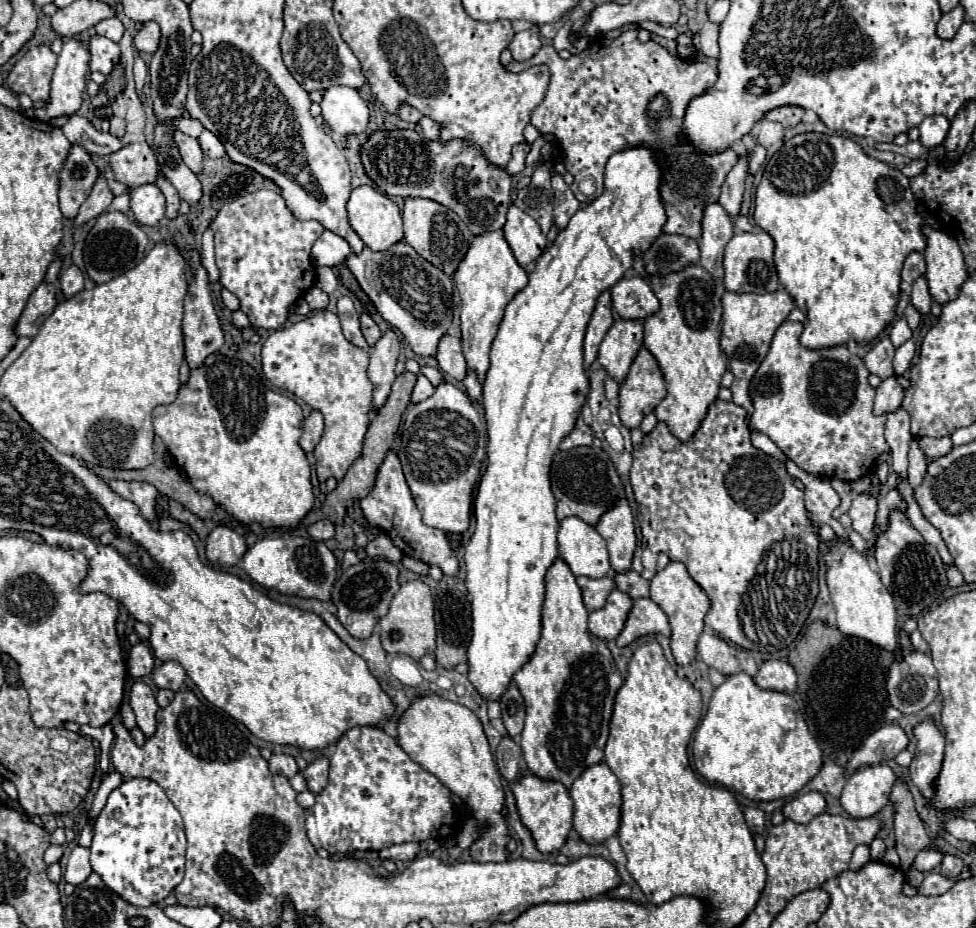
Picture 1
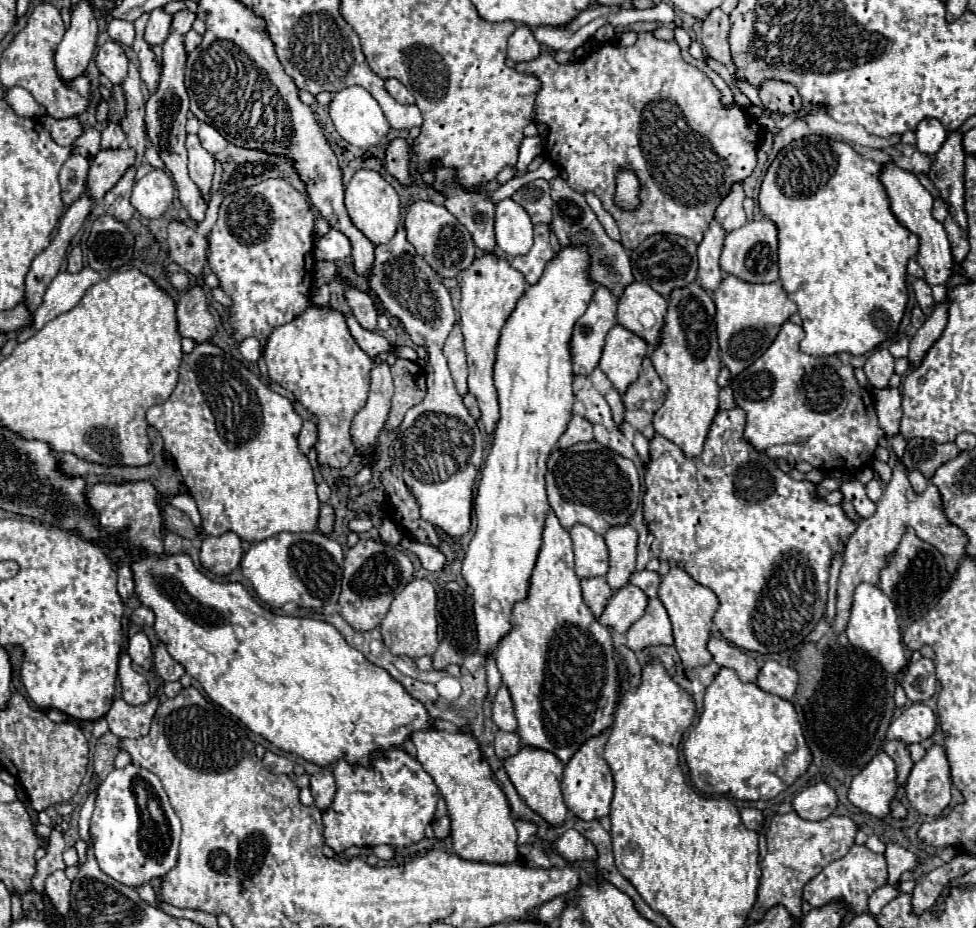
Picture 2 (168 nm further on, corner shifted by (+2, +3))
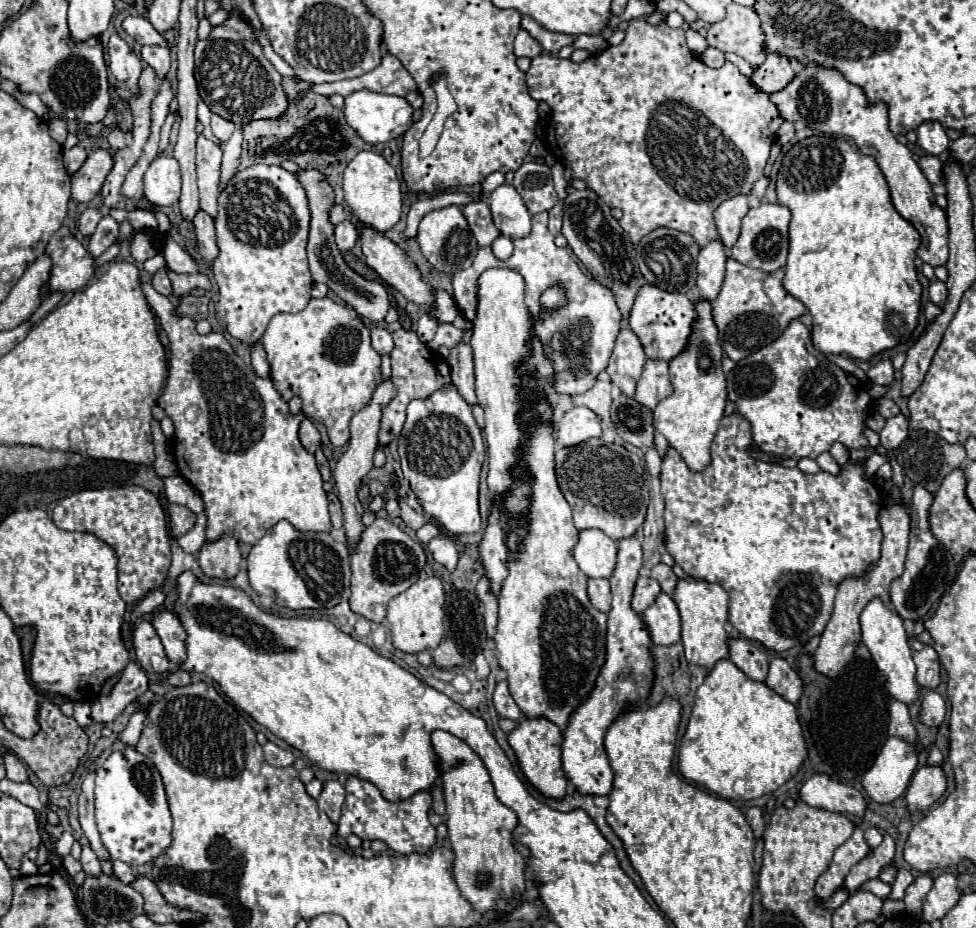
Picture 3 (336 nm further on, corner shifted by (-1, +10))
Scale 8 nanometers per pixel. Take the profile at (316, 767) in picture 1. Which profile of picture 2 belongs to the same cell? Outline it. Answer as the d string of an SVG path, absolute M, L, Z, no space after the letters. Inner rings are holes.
M329 769L315 773L311 777L311 791L313 791L313 797L315 797L315 805L319 809L329 807L329 803L333 801L333 795L335 795L335 779L333 779Z

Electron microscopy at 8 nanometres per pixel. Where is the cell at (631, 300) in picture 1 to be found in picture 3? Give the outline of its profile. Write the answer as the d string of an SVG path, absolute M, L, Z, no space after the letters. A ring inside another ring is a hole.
M644 286L634 300L634 306L630 312L630 328L640 338L648 358L670 362L686 350L696 316L698 314L694 310L694 302L686 294L664 292L656 286Z

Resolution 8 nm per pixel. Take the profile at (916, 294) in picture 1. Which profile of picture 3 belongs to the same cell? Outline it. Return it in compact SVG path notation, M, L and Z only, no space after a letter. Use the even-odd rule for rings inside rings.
M934 280L934 282L930 284L930 300L932 300L934 304L938 304L938 306L944 306L944 304L946 304L946 298L948 298L948 288L946 288L946 284L940 282L940 280Z

